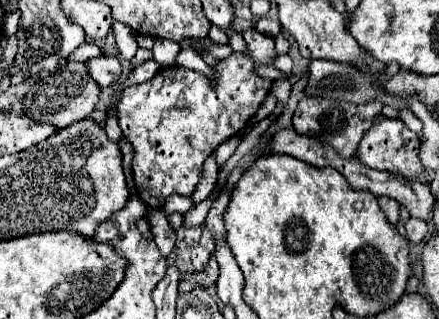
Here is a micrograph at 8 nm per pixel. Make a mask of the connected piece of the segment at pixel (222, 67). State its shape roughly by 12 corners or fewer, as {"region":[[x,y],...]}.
{"region":[[274,39],[214,77],[170,65],[116,107],[138,197],[188,197],[204,159],[238,135],[274,81]]}

